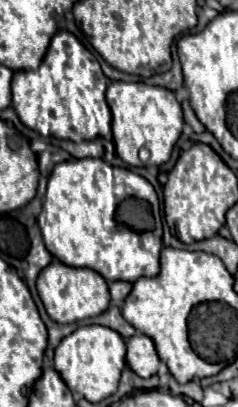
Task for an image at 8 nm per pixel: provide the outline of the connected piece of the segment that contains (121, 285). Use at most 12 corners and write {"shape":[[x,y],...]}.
{"shape":[[110,281],[112,301],[116,305],[130,293],[132,283]]}

